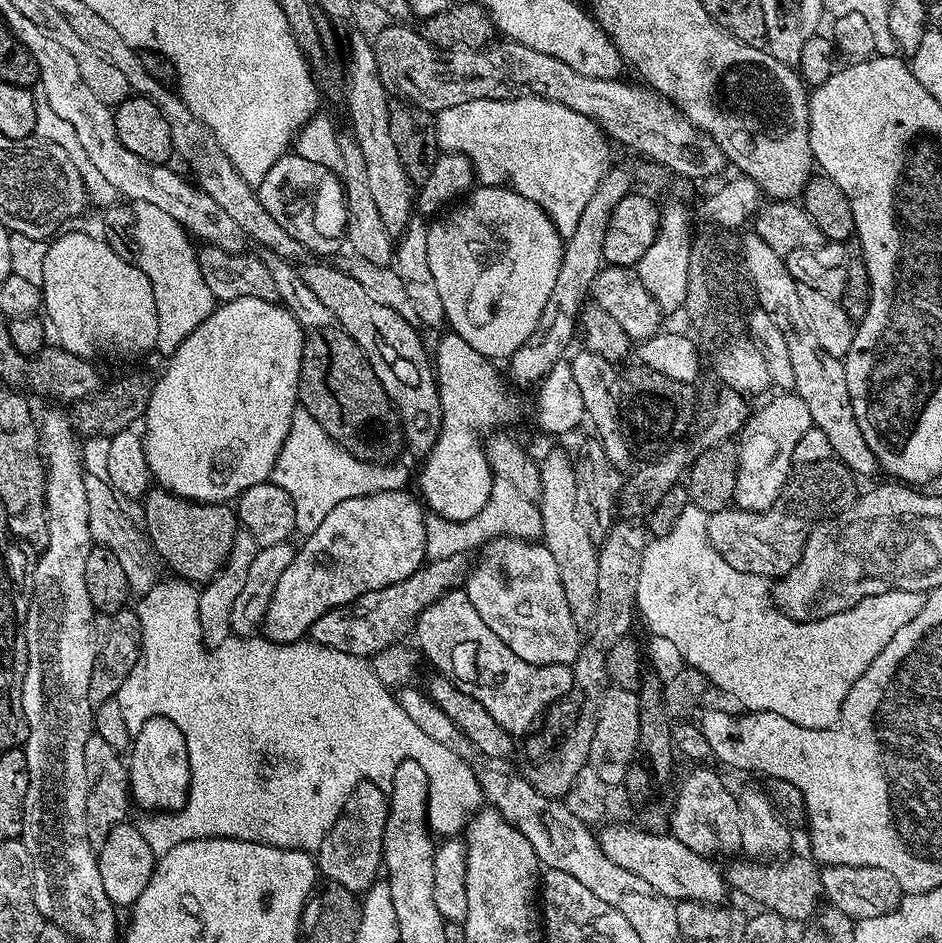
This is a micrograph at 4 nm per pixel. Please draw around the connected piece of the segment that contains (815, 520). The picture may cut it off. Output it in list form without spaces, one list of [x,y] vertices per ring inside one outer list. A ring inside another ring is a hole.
[[[833,458],[814,462],[797,467],[791,473],[782,490],[782,494],[770,506],[761,512],[747,512],[735,506],[729,506],[711,513],[708,517],[708,541],[734,570],[742,570],[746,574],[754,574],[765,578],[779,578],[784,576],[802,558],[802,550],[806,546],[806,538],[812,533],[813,528],[829,514],[835,514],[848,507],[857,499],[857,477],[845,464]]]

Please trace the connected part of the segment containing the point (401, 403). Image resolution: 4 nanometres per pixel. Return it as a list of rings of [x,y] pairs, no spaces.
[[[328,262],[312,263],[305,263],[300,268],[302,282],[306,282],[306,286],[310,286],[310,290],[314,290],[315,296],[321,300],[322,306],[330,310],[340,331],[352,336],[366,354],[374,374],[378,374],[378,382],[382,382],[392,405],[400,413],[404,448],[419,458],[427,457],[440,437],[444,413],[440,405],[440,392],[436,389],[436,373],[429,349],[428,352],[424,349],[413,324],[402,318],[402,314],[390,310],[390,306],[374,302],[374,298],[366,294],[366,286],[359,284],[343,267],[331,268]]]

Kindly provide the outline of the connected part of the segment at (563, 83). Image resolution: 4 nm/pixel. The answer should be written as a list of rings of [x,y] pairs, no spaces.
[[[404,22],[397,23],[396,25],[389,24],[390,26],[382,29],[376,36],[373,35],[372,45],[375,52],[375,61],[378,64],[379,77],[382,78],[382,84],[387,91],[396,98],[408,101],[409,104],[418,106],[424,112],[437,113],[442,110],[446,110],[450,106],[462,106],[462,102],[474,102],[475,100],[515,100],[517,96],[525,94],[531,94],[534,96],[541,96],[546,98],[550,102],[558,102],[562,106],[570,106],[570,110],[578,110],[578,114],[586,114],[586,118],[590,118],[598,127],[603,130],[605,137],[609,141],[615,142],[617,140],[620,144],[625,144],[632,152],[637,152],[640,158],[653,164],[660,164],[662,167],[667,168],[669,173],[675,174],[676,172],[680,176],[685,176],[688,180],[704,180],[707,176],[716,176],[723,168],[729,167],[726,154],[722,152],[722,146],[718,146],[718,142],[714,142],[714,138],[710,138],[705,132],[699,131],[693,126],[687,118],[684,117],[683,112],[672,103],[671,100],[667,100],[666,97],[661,96],[658,92],[653,92],[651,88],[647,86],[639,86],[638,88],[634,84],[623,84],[623,79],[617,78],[614,80],[603,80],[602,78],[586,78],[586,74],[578,74],[578,70],[573,70],[572,67],[566,66],[566,62],[561,62],[558,58],[550,58],[550,54],[541,54],[539,50],[530,50],[530,46],[522,46],[518,42],[509,40],[507,38],[501,39],[501,44],[497,42],[489,43],[482,48],[461,48],[459,46],[454,48],[440,48],[436,44],[432,44],[423,34],[419,31],[416,32],[412,28],[407,28],[409,25]]]

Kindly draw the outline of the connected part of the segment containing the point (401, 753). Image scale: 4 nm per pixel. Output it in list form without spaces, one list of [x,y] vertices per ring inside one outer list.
[[[161,579],[150,591],[143,593],[139,597],[140,605],[135,605],[134,611],[140,623],[140,657],[134,670],[130,670],[130,674],[126,674],[126,682],[122,682],[118,694],[115,696],[118,706],[122,706],[122,718],[126,718],[129,732],[134,734],[138,730],[142,730],[142,726],[150,718],[161,716],[174,722],[174,726],[178,726],[178,730],[182,730],[182,738],[186,738],[186,754],[190,764],[188,801],[173,815],[176,817],[169,824],[156,824],[155,818],[152,817],[155,815],[152,814],[144,814],[144,817],[138,820],[142,838],[152,851],[153,857],[162,857],[170,850],[174,850],[174,846],[188,844],[191,840],[213,840],[214,838],[245,840],[251,844],[265,844],[275,848],[314,854],[322,846],[322,838],[326,838],[326,834],[330,834],[330,826],[334,826],[334,822],[340,817],[340,811],[349,794],[358,785],[365,782],[391,781],[394,770],[403,760],[416,760],[418,766],[422,766],[422,770],[426,772],[429,829],[440,838],[456,838],[463,833],[468,821],[472,819],[482,804],[479,775],[475,771],[472,773],[471,766],[463,760],[465,757],[461,753],[445,745],[440,745],[414,724],[413,719],[403,710],[393,689],[378,682],[378,674],[374,674],[371,663],[365,657],[346,654],[342,650],[334,650],[330,646],[322,646],[311,638],[295,640],[292,644],[275,644],[267,638],[229,638],[217,648],[209,650],[202,638],[202,628],[198,622],[199,591],[187,580],[168,579],[172,580]]]

